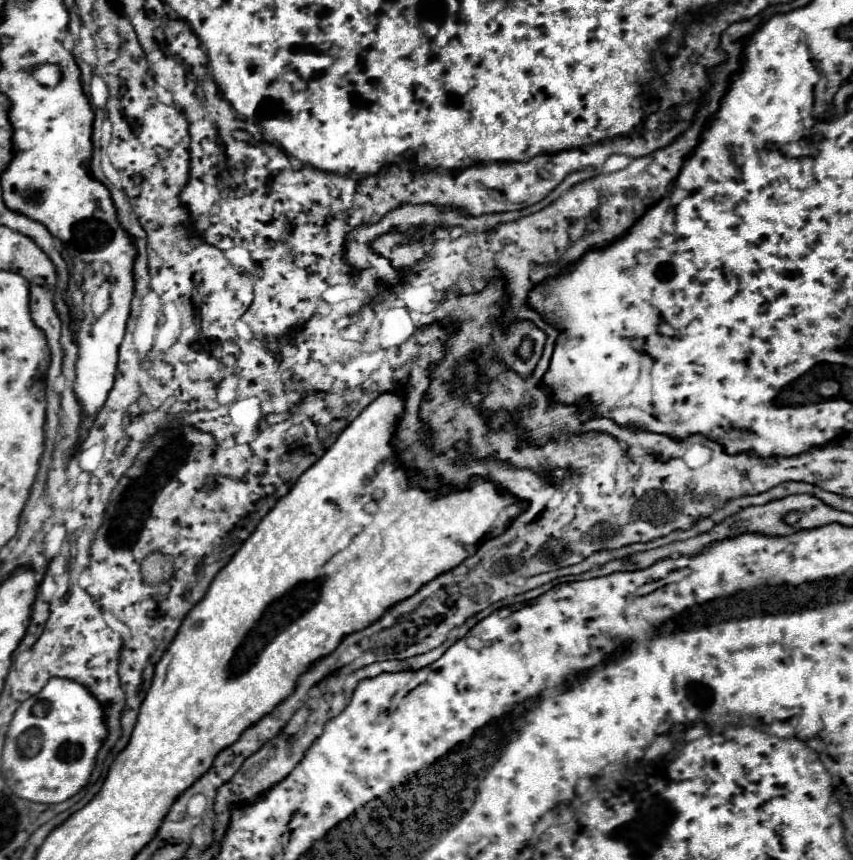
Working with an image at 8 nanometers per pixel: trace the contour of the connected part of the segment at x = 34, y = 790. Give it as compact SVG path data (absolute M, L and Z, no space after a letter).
M52 677L48 685L36 695L26 699L14 713L10 729L6 733L6 743L2 751L2 775L6 785L14 791L14 795L36 801L36 803L60 803L68 797L76 795L90 779L96 753L106 739L106 725L104 725L104 707L94 699L94 695L80 683Z

